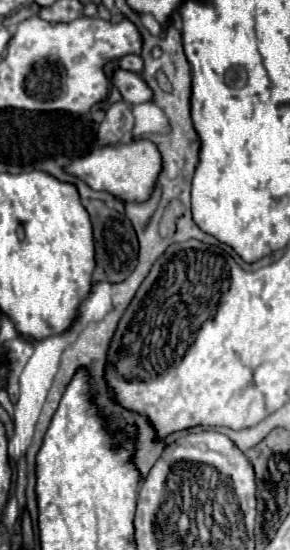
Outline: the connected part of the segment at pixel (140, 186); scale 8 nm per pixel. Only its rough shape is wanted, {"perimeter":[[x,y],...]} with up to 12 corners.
{"perimeter":[[149,140],[63,164],[93,190],[149,198],[161,154]]}

